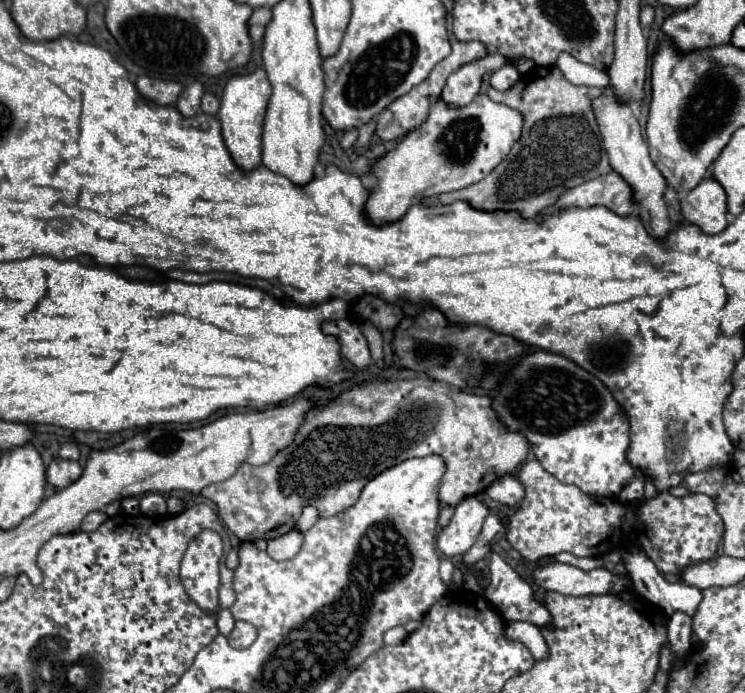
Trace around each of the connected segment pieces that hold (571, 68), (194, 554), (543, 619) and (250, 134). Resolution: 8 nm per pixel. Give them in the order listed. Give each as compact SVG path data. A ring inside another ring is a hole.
M561 53L559 55L557 67L563 71L563 75L573 85L587 85L587 87L601 87L601 89L609 85L609 75L607 73L597 71L595 67L573 59L569 53Z
M201 531L187 547L181 561L181 581L189 597L205 611L215 613L219 589L221 537L215 531Z
M497 553L491 555L491 581L487 585L487 599L499 609L507 621L525 621L539 629L551 627L551 613L535 599L531 585L509 567Z
M257 69L251 75L231 77L223 91L221 109L219 109L221 133L235 165L243 171L253 171L261 165L261 131L263 131L263 119L269 97L271 97L271 85L263 69Z

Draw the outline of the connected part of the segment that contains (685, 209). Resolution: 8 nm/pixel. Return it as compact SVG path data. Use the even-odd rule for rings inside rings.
M707 177L683 201L681 213L687 223L697 225L705 235L717 235L727 227L727 203L723 187Z

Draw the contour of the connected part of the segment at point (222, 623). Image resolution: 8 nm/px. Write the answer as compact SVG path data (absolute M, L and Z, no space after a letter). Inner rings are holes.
M221 609L219 615L217 615L219 633L221 633L221 635L229 635L229 633L233 631L233 625L235 625L235 619L233 619L233 615L229 613L229 609Z

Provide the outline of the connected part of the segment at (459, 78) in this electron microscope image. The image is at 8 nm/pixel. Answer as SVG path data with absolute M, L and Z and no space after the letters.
M485 55L481 59L475 59L467 65L459 67L455 73L449 75L445 89L441 93L441 99L447 105L455 105L455 107L469 105L475 99L475 95L479 93L483 75L487 71L495 71L501 65L505 65L505 59L501 59L501 55Z

